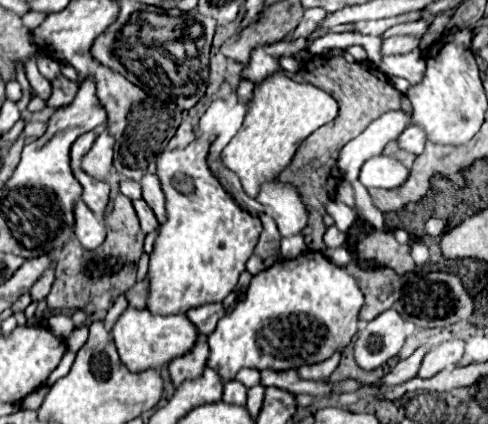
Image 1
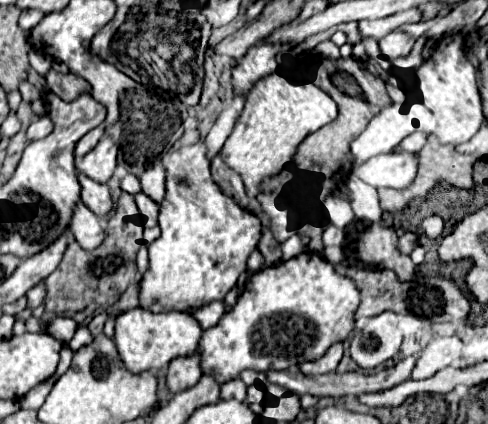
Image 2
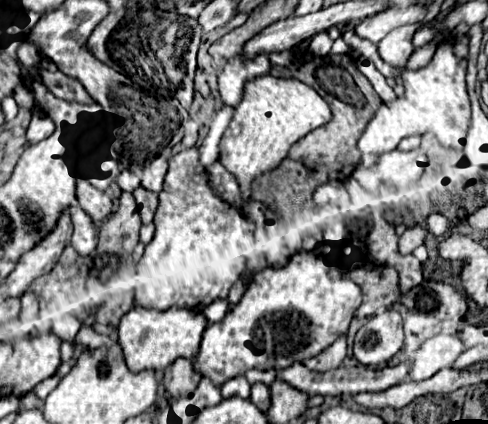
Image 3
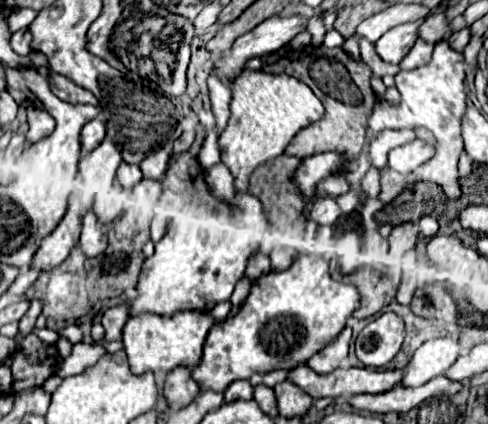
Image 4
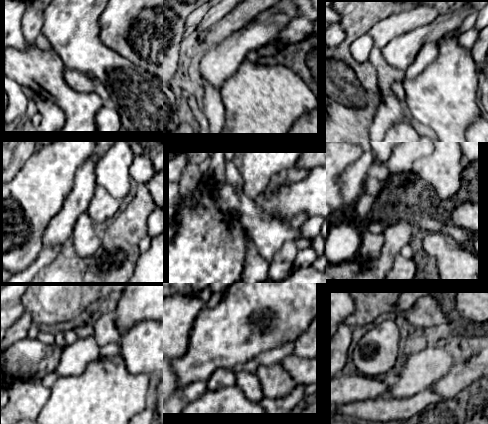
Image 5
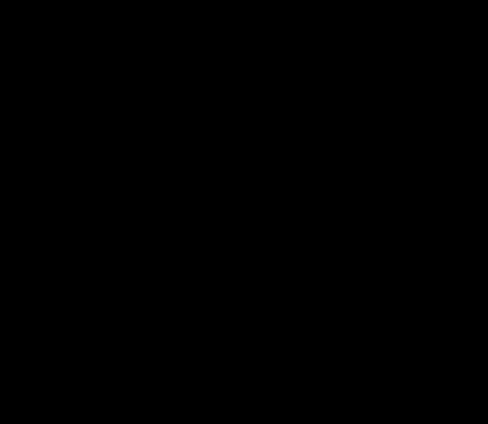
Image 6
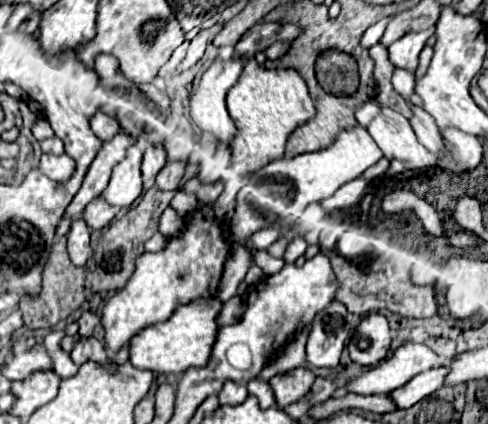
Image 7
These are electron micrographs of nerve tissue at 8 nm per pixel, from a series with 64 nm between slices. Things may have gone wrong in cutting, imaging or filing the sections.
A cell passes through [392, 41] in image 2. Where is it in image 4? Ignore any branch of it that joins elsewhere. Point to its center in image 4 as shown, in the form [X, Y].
[396, 44]

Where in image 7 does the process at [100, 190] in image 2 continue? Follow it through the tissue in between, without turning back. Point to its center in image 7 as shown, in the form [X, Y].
[98, 213]

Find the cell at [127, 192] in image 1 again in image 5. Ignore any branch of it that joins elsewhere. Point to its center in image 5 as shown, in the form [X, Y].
[141, 170]

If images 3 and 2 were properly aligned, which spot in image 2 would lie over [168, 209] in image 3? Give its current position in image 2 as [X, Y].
[172, 208]

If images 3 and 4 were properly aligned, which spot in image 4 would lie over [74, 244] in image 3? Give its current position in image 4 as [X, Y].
[84, 245]

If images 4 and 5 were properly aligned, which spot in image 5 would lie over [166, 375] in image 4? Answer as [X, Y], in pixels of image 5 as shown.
[161, 376]

